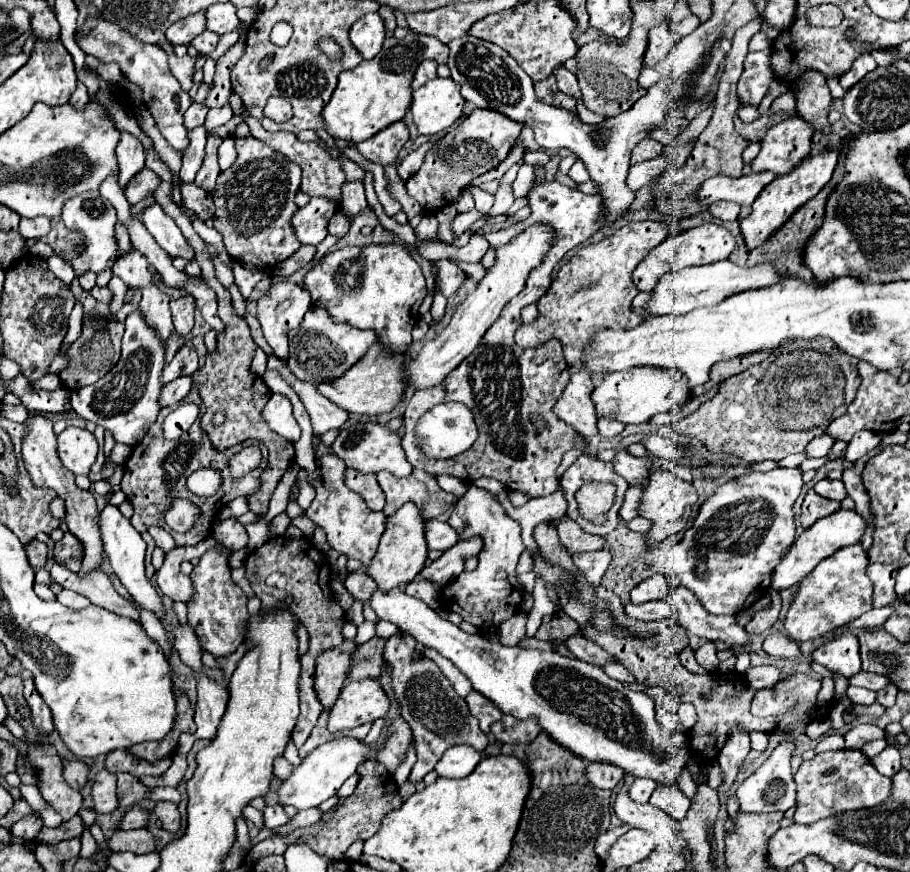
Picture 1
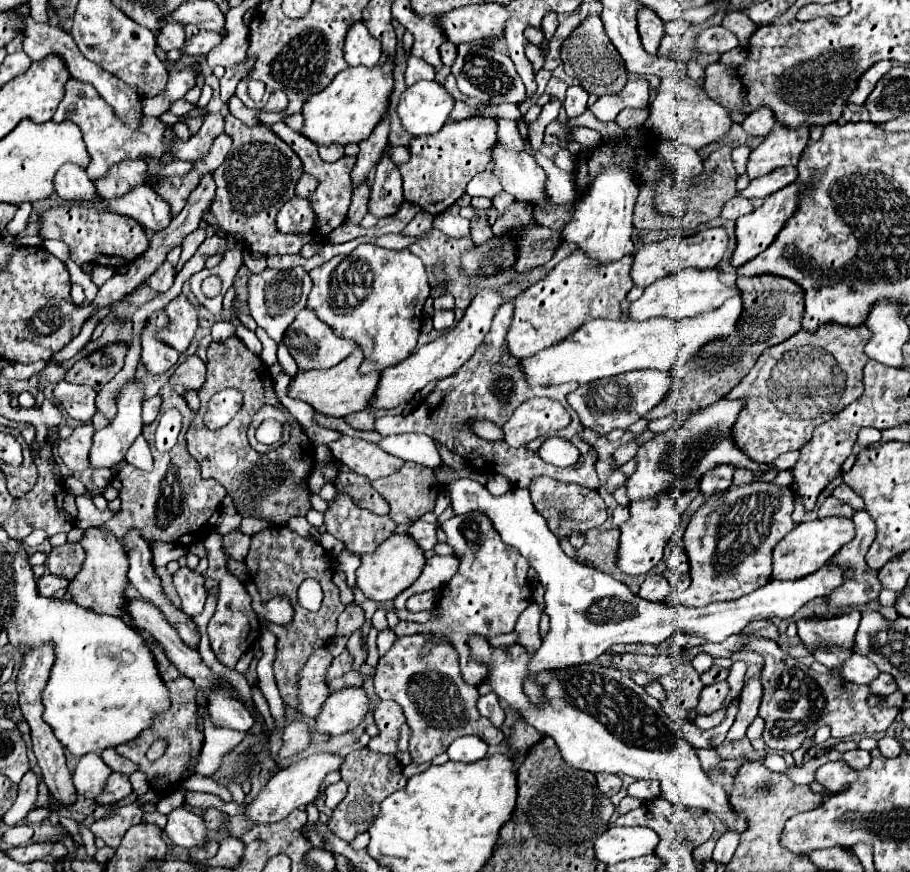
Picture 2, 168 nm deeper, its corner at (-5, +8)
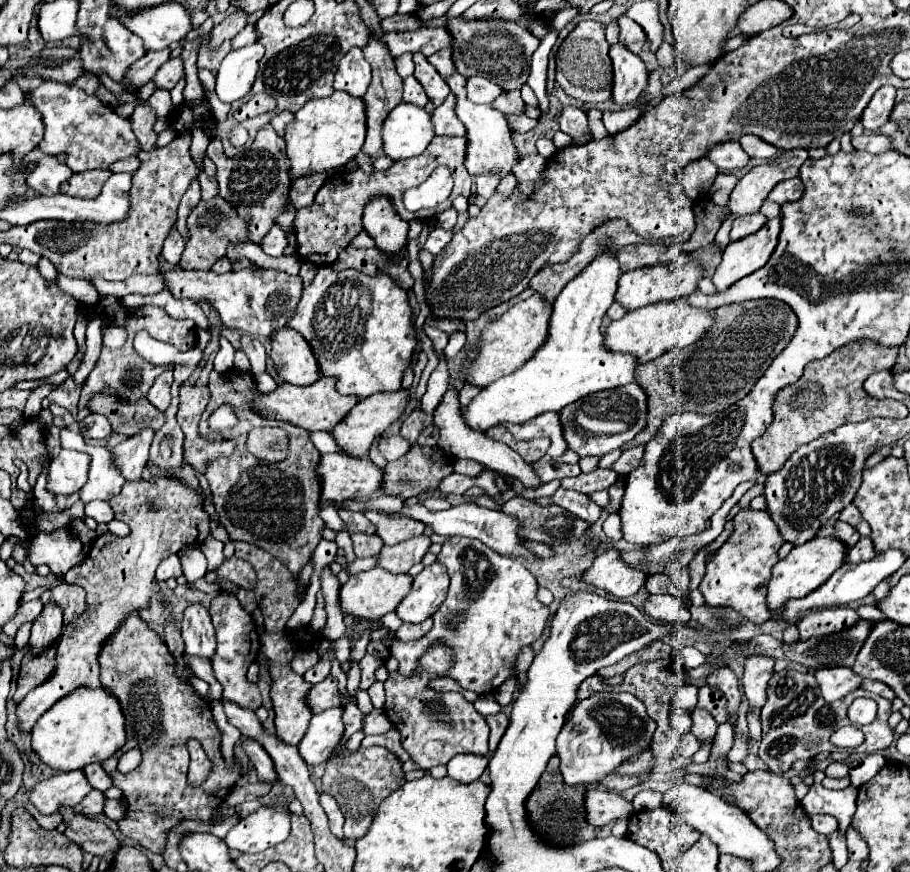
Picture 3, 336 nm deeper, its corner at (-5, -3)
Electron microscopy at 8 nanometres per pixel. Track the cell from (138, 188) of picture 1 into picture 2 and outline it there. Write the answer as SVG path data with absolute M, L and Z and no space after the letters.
M122 160L108 168L102 178L92 180L94 188L104 198L116 198L124 192L130 192L132 186L146 182L146 164L142 160Z

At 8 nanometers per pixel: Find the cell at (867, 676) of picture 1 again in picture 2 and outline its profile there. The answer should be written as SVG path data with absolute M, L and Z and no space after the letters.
M852 654L848 660L844 660L842 668L836 668L836 672L854 684L870 684L878 676L878 668L860 654Z

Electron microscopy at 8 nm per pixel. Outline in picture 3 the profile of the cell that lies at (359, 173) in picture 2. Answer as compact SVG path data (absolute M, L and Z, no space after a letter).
M370 31L370 37L368 37L368 43L366 43L366 47L362 51L364 51L366 61L372 65L372 83L368 85L368 91L362 97L364 103L366 103L366 115L368 115L368 133L366 133L366 143L364 143L362 151L366 155L374 157L378 151L382 151L382 135L380 135L380 131L382 131L384 119L402 101L402 79L396 73L394 59L392 59L388 47L384 47L384 43L378 41L372 31Z

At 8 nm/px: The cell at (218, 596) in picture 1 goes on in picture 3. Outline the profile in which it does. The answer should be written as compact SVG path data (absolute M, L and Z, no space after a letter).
M220 591L210 605L210 615L212 615L212 623L216 629L216 655L212 657L212 669L216 679L222 683L224 693L222 697L228 701L238 703L240 707L248 707L248 709L256 709L260 707L262 699L260 699L260 691L246 681L246 671L250 667L250 663L256 661L258 651L260 651L260 637L256 633L254 621L252 617L242 609L240 601L236 599L236 595Z

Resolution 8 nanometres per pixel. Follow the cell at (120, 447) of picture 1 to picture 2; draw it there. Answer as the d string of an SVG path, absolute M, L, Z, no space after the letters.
M99 468L97 470L94 470L92 474L92 481L98 488L105 488L109 485L112 479L113 474L106 468Z

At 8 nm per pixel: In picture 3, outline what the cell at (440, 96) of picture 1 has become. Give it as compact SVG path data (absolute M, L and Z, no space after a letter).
M400 103L390 111L388 119L384 121L384 153L394 161L416 157L424 153L434 135L436 133L432 115L424 107Z

